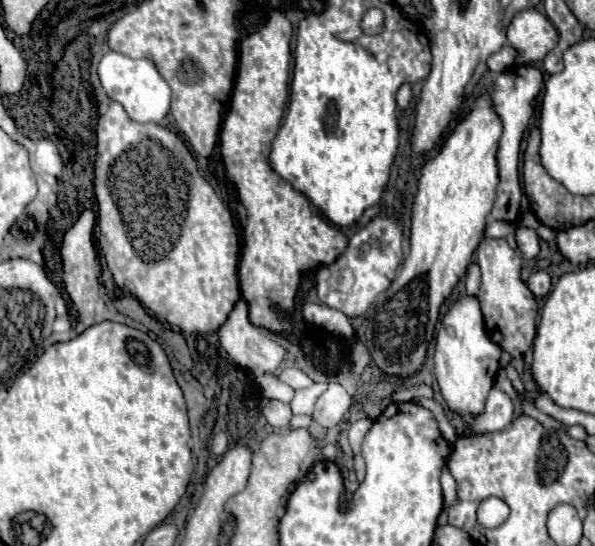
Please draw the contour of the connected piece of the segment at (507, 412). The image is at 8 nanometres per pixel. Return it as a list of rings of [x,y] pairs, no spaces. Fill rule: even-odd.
[[[492,389],[486,399],[486,409],[482,415],[472,419],[470,427],[474,433],[494,433],[504,431],[514,417],[514,405],[510,397],[498,389]]]

